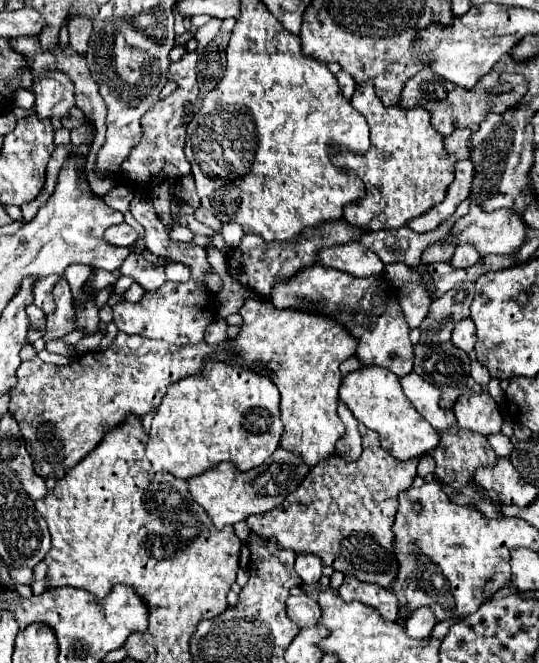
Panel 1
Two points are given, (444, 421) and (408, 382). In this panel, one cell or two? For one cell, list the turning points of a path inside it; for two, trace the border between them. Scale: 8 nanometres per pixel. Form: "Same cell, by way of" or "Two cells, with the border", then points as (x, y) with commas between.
Same cell, by way of (431, 410)

